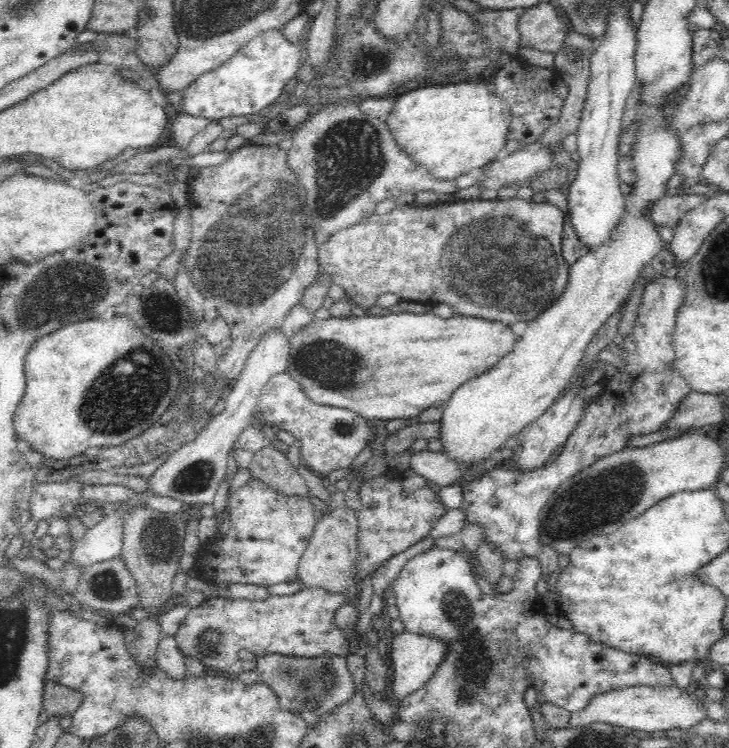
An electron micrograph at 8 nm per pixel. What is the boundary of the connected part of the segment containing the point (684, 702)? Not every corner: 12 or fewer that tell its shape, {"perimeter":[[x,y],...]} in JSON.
{"perimeter":[[631,686],[592,696],[569,726],[688,731],[704,703],[672,688]]}

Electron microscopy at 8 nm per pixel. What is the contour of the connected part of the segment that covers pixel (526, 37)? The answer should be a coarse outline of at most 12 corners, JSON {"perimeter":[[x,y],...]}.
{"perimeter":[[548,1],[518,18],[522,49],[556,53],[568,31]]}

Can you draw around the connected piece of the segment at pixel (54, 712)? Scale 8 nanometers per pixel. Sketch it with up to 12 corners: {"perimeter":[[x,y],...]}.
{"perimeter":[[44,680],[42,708],[63,717],[78,710],[84,695]]}

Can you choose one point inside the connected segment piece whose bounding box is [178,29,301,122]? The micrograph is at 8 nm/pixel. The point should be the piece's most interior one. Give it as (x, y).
(249, 82)

